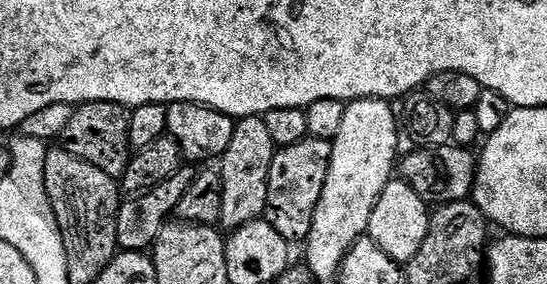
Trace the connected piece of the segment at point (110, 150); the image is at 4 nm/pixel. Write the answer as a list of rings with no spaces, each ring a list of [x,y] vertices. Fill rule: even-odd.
[[[86,101],[75,108],[71,122],[68,123],[68,127],[64,127],[60,138],[61,148],[92,163],[92,167],[100,167],[100,171],[104,171],[110,177],[120,179],[132,156],[130,114],[131,110],[120,103]]]

